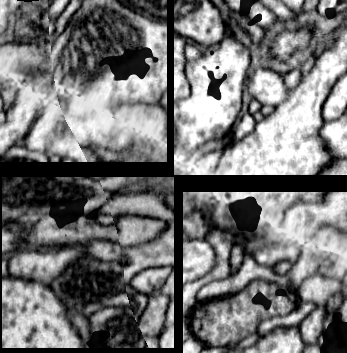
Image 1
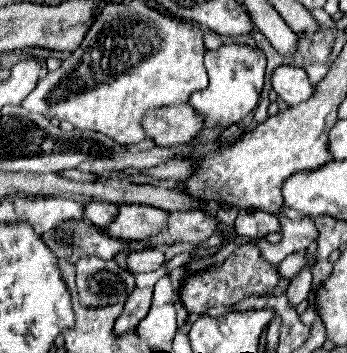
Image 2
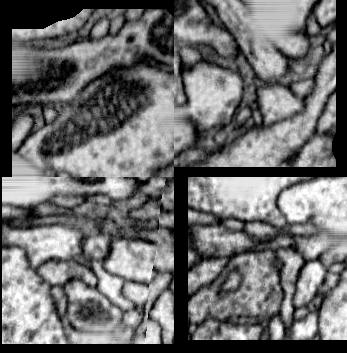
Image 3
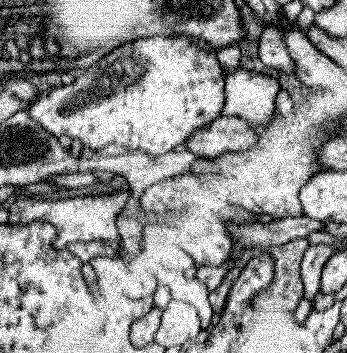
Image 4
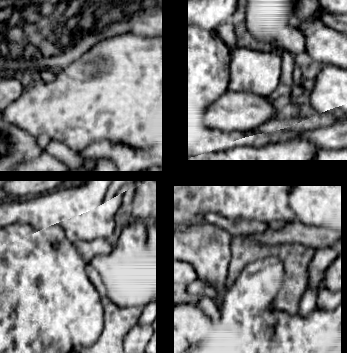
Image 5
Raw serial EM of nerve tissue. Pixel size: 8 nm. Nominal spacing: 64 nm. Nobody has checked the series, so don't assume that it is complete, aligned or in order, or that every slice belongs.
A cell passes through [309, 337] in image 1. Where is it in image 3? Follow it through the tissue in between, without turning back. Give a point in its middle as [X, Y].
[314, 274]

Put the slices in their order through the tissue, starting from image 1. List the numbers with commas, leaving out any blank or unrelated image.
1, 2, 3, 4, 5

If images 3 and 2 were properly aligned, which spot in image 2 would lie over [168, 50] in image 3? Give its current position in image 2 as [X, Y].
[169, 0]

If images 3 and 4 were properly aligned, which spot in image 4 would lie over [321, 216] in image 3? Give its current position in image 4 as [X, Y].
[343, 211]

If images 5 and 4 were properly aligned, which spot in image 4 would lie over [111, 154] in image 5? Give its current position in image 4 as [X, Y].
[131, 163]

